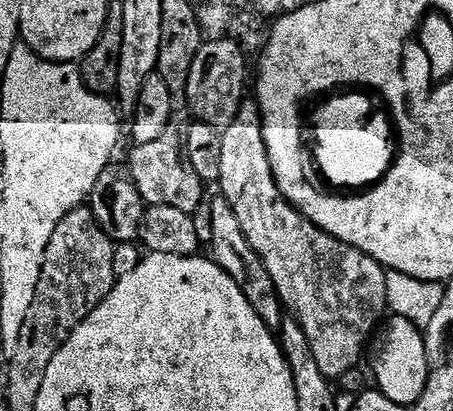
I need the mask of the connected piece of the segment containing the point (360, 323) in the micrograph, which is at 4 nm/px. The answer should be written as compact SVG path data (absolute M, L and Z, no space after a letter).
M248 99L240 107L239 118L229 129L223 130L219 192L227 198L232 210L238 215L244 234L262 259L281 302L291 310L306 331L314 359L318 359L318 367L329 379L338 379L346 375L350 367L361 364L364 344L367 343L372 328L381 324L380 316L388 309L386 270L370 255L322 231L284 198L274 179L274 171L268 158L268 142L264 139L261 121L257 102Z

